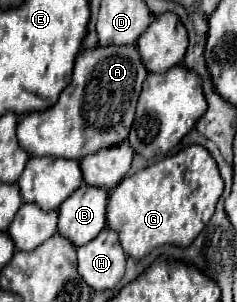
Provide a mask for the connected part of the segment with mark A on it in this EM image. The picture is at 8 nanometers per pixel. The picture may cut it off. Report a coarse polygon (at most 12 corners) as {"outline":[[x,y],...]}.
{"outline":[[134,44],[76,58],[70,86],[26,114],[30,156],[82,160],[128,138],[148,76]]}

